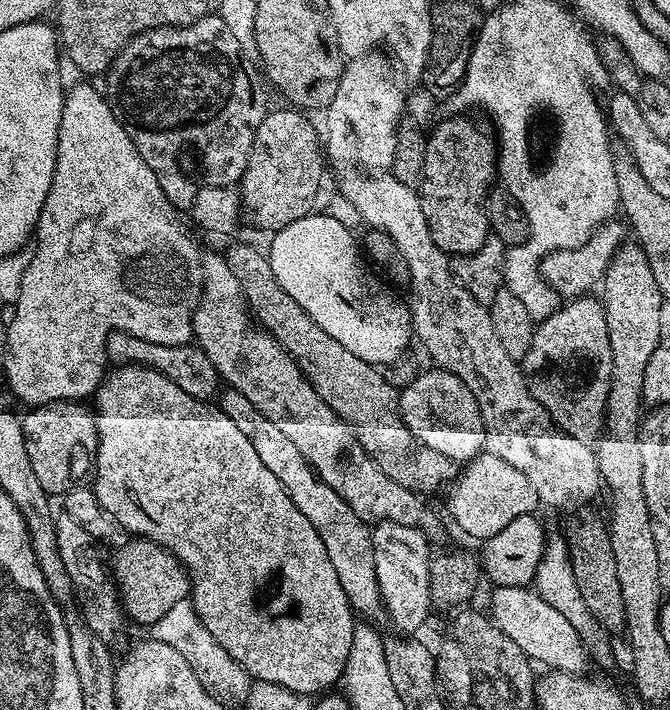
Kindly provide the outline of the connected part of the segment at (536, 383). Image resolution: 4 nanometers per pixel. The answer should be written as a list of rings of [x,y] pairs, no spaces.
[[[585,294],[579,298],[569,299],[565,304],[568,304],[565,308],[564,305],[557,307],[551,316],[539,321],[532,334],[532,345],[522,364],[526,369],[529,392],[548,412],[553,424],[570,438],[576,438],[583,444],[592,444],[601,439],[606,428],[608,391],[612,385],[610,334],[603,303],[597,297],[595,300],[592,294]]]

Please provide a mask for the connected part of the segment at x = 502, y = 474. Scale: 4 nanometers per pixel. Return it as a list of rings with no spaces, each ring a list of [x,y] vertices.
[[[489,452],[469,461],[448,491],[448,506],[457,526],[477,542],[489,540],[514,518],[531,515],[538,508],[529,479],[510,463]]]

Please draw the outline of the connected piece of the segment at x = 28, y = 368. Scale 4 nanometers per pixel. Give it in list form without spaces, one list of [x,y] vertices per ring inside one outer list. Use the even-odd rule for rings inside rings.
[[[76,84],[72,89],[70,89],[70,87],[67,89],[64,97],[64,104],[61,106],[61,124],[58,126],[57,136],[57,160],[56,165],[54,166],[54,174],[52,175],[52,185],[46,194],[44,205],[40,207],[40,217],[36,219],[36,226],[34,229],[34,243],[36,242],[36,249],[33,250],[32,254],[30,253],[30,259],[25,266],[25,274],[21,282],[20,294],[14,301],[17,308],[17,314],[14,317],[13,324],[6,328],[6,334],[8,334],[8,357],[4,360],[4,372],[8,375],[8,384],[12,387],[13,394],[24,403],[24,406],[43,406],[46,404],[58,404],[61,402],[80,402],[85,398],[91,397],[99,387],[101,380],[103,380],[106,375],[106,367],[104,368],[104,360],[106,361],[106,345],[108,337],[114,332],[124,332],[127,336],[133,336],[134,338],[145,340],[151,344],[157,344],[163,348],[166,346],[186,344],[193,339],[192,312],[200,302],[200,293],[204,287],[204,262],[202,259],[202,251],[200,252],[199,246],[196,245],[195,238],[188,233],[189,225],[187,223],[184,225],[183,222],[176,217],[176,211],[178,211],[177,205],[171,204],[166,198],[162,186],[158,186],[158,178],[154,174],[154,170],[150,170],[150,166],[146,166],[146,158],[142,158],[142,154],[138,154],[138,150],[134,146],[130,134],[126,134],[126,130],[124,129],[123,124],[120,123],[113,105],[109,103],[105,97],[104,100],[100,97],[98,89],[91,88],[88,84]]]

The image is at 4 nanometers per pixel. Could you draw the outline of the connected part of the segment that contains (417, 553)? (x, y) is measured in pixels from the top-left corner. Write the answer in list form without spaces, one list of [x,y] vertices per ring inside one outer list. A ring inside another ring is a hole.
[[[383,522],[373,529],[376,576],[385,607],[385,615],[399,635],[415,635],[428,618],[432,603],[430,594],[430,541],[414,527]]]

